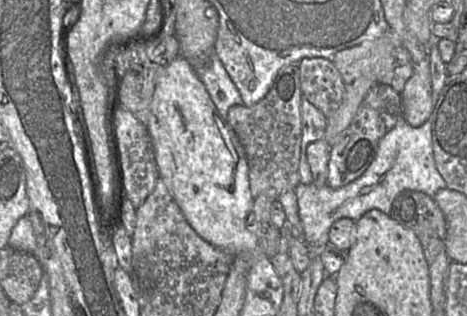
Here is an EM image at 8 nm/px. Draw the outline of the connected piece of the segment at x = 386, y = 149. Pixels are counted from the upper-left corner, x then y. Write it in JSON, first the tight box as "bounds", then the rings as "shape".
{"bounds":[295,116,446,250],"shape":[[[402,116],[396,125],[387,132],[379,141],[375,157],[366,171],[349,184],[334,189],[324,184],[317,186],[314,183],[308,185],[298,184],[295,188],[299,216],[303,229],[303,240],[312,250],[320,250],[329,243],[329,229],[340,218],[359,220],[366,212],[378,209],[390,215],[394,199],[404,190],[423,192],[434,198],[435,194],[446,188],[446,182],[439,173],[433,153],[432,124],[426,121],[419,127],[411,126]]]}

